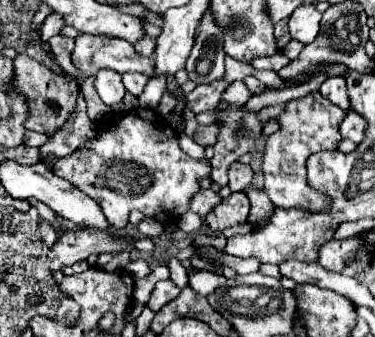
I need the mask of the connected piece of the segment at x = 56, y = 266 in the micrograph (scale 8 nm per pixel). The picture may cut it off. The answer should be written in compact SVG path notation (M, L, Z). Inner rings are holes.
M58 219L62 231L66 232L58 236L48 252L52 272L58 272L64 266L72 266L80 260L86 260L90 254L134 250L134 242L128 238L124 238L124 242L112 242L112 238L100 238L100 234L92 234L92 230L75 230L70 221Z

